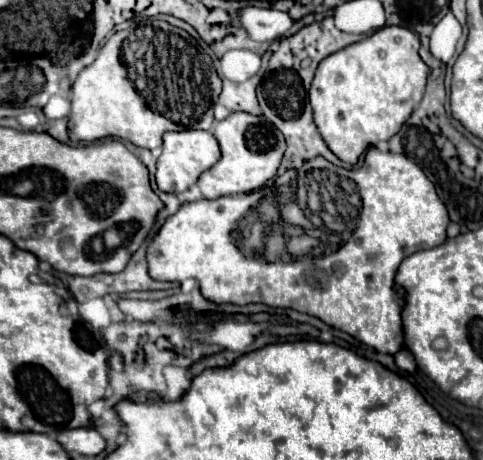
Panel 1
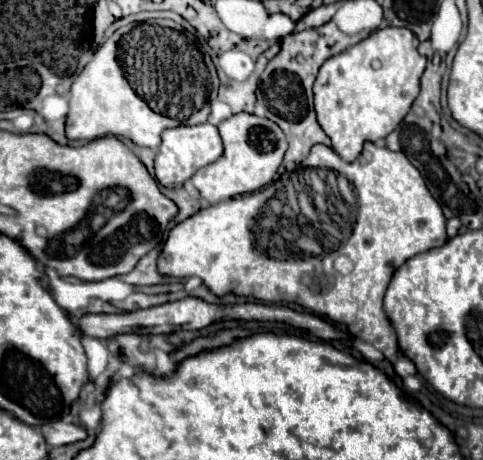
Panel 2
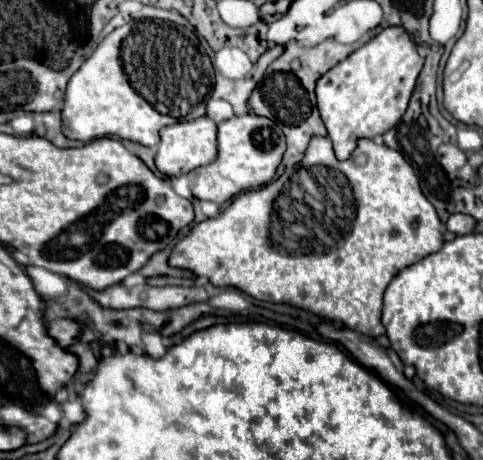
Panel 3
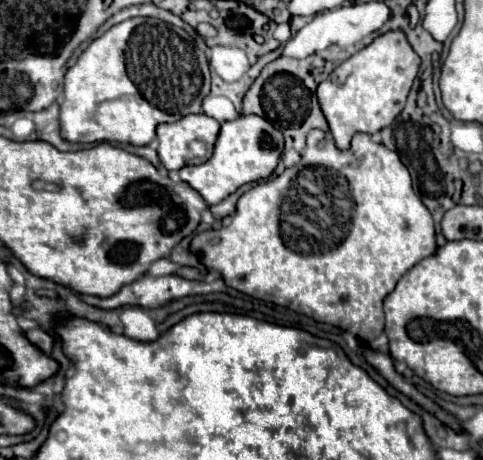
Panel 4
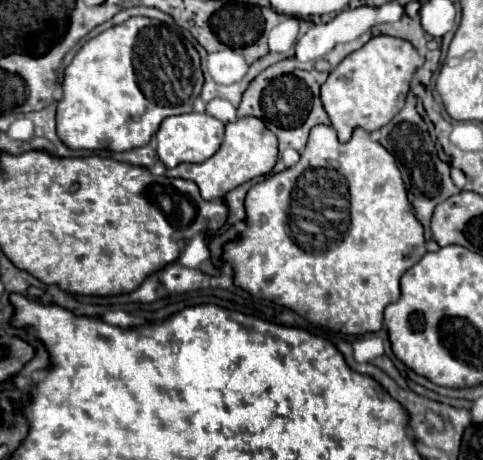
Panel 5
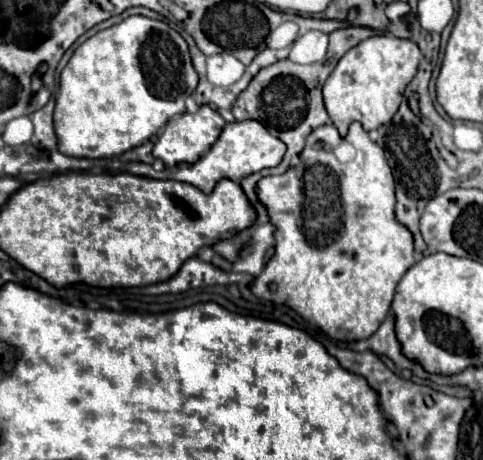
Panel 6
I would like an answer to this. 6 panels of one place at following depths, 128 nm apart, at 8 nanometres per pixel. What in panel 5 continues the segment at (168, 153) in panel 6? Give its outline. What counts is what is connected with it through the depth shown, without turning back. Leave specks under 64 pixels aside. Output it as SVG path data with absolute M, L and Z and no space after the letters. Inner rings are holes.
M190 112L190 114L170 116L162 122L162 126L156 134L158 156L166 168L176 168L178 164L184 164L184 162L200 164L200 162L208 160L220 148L222 136L224 136L224 124L208 114Z

